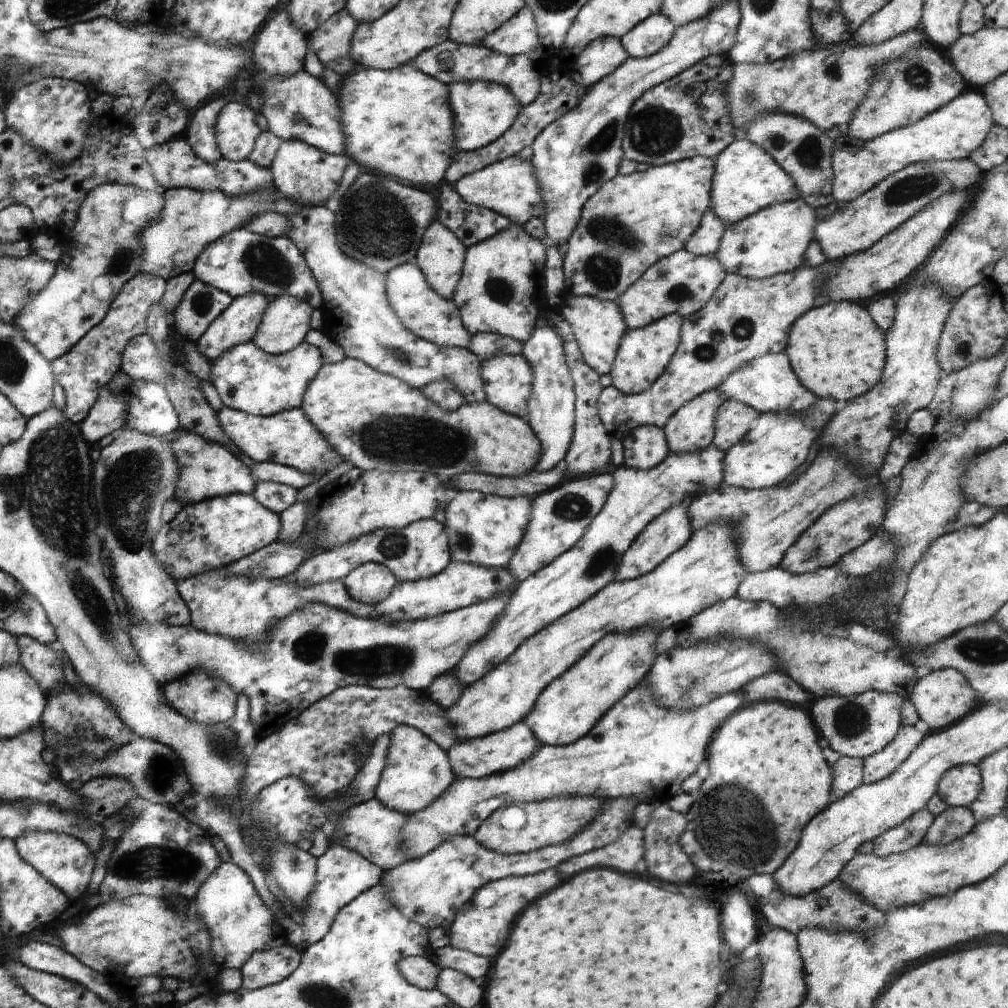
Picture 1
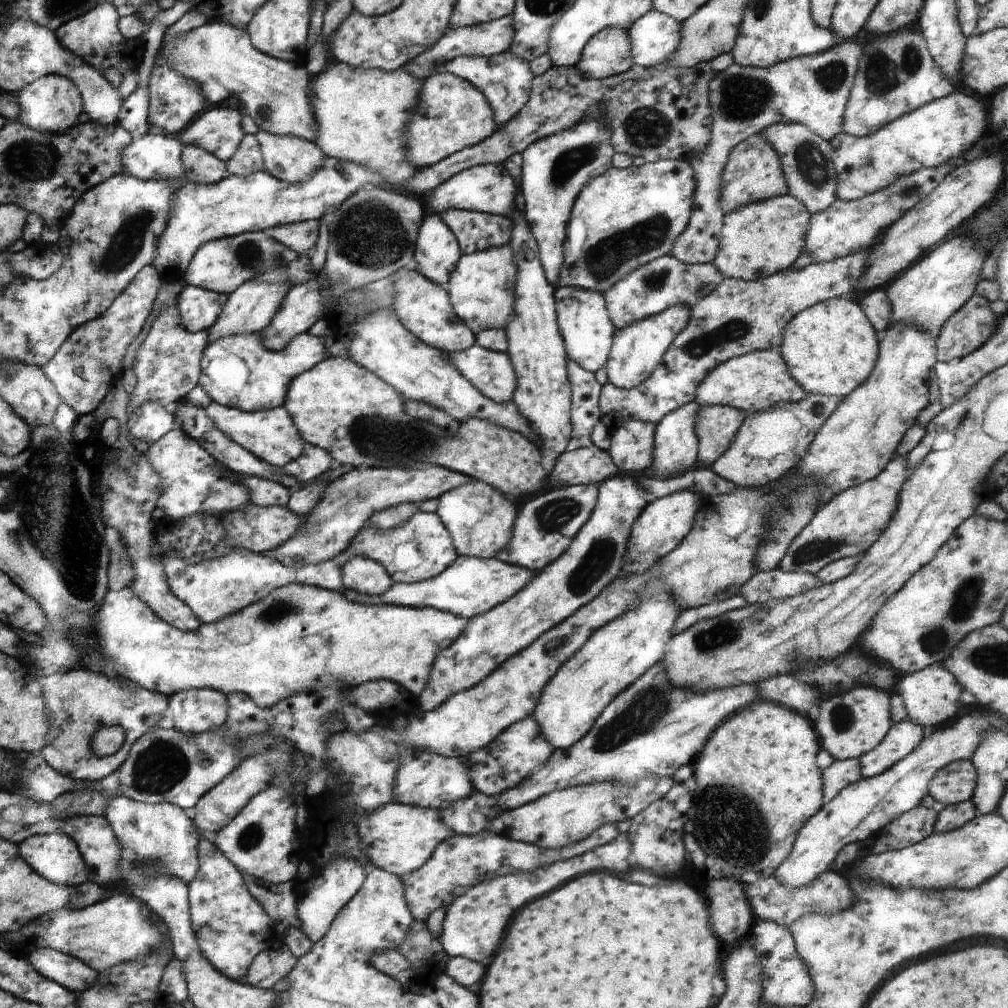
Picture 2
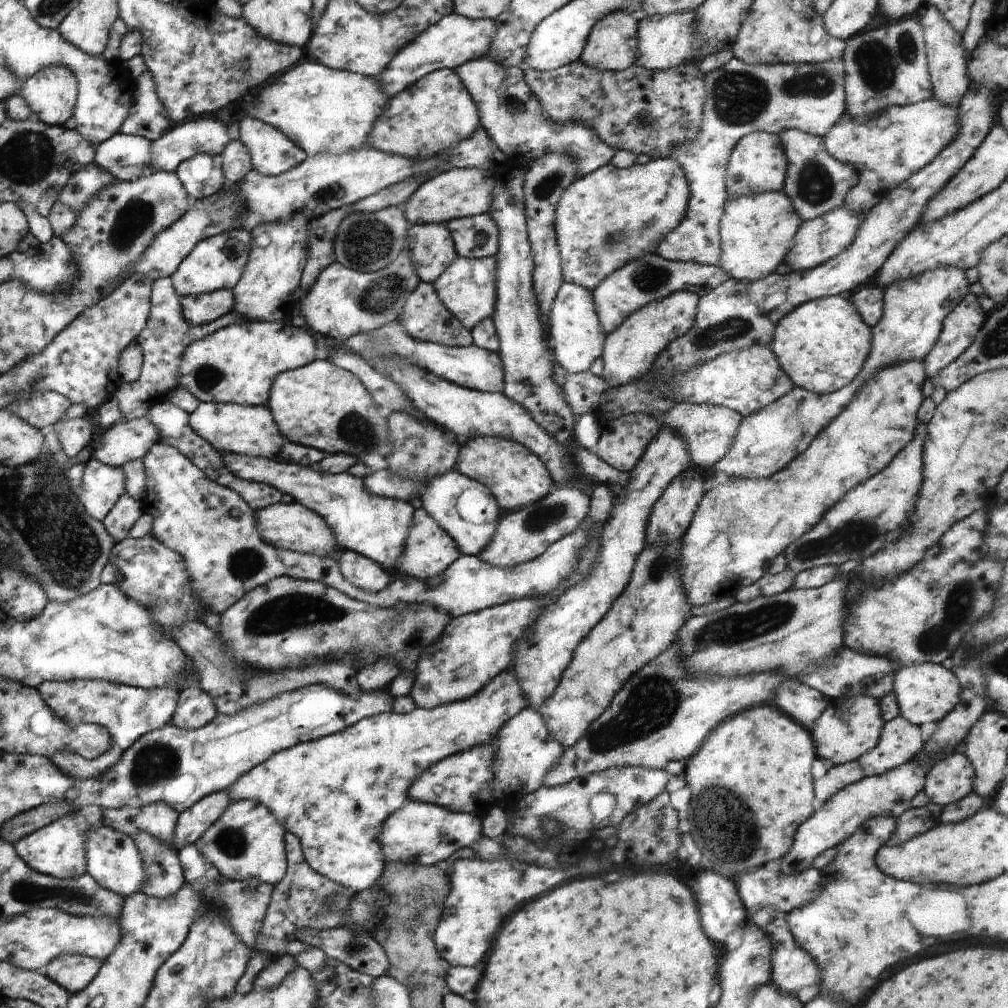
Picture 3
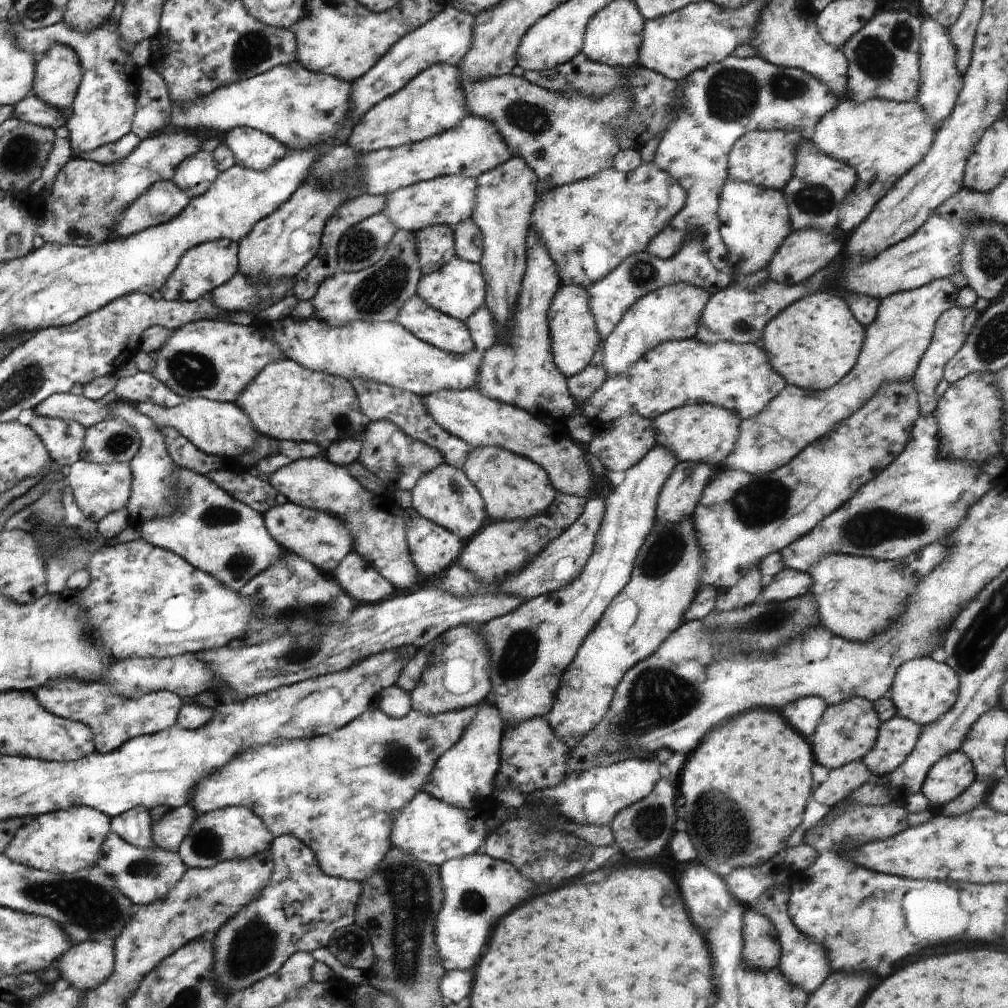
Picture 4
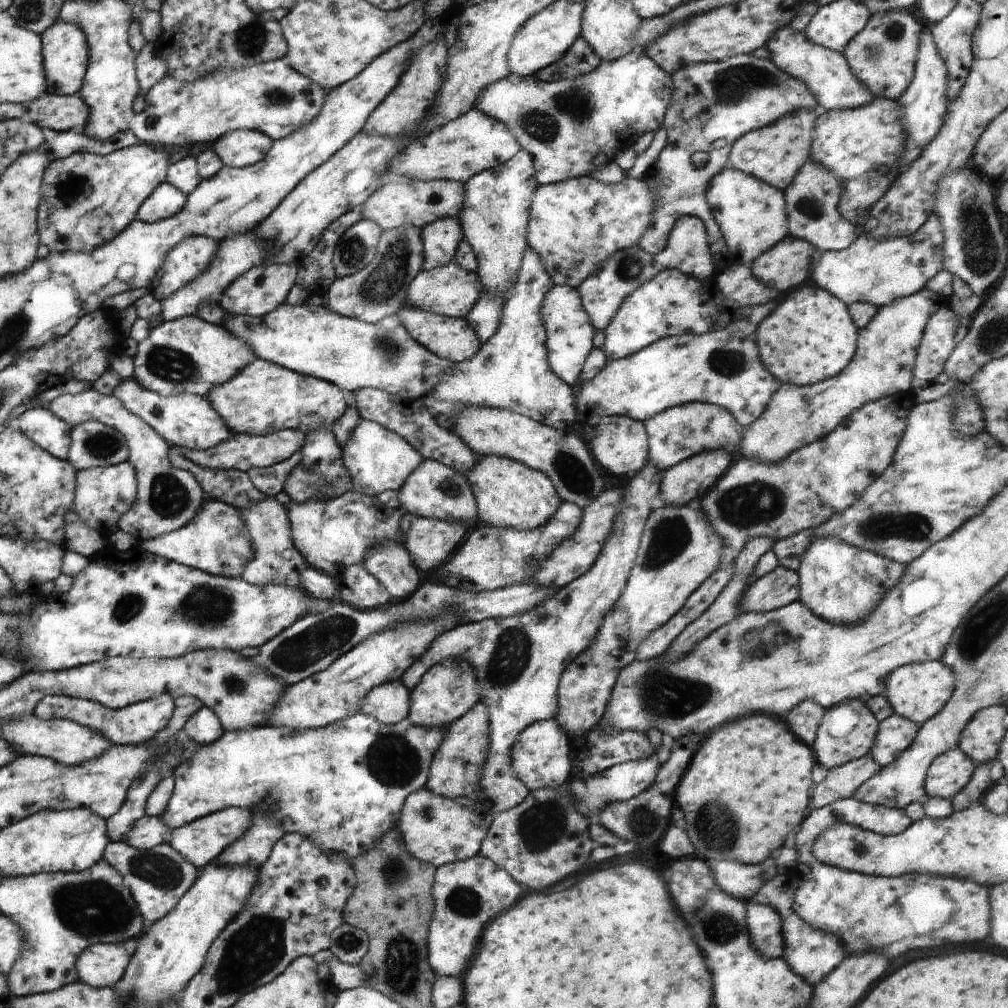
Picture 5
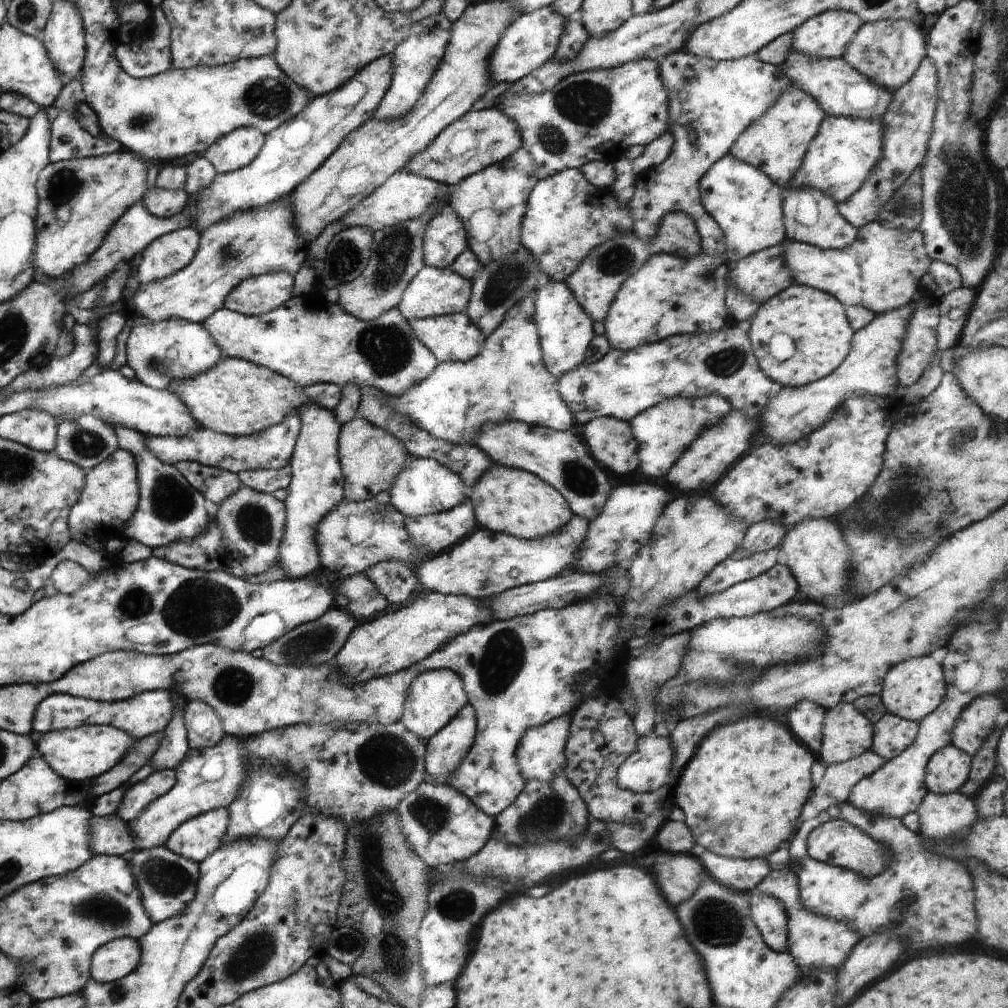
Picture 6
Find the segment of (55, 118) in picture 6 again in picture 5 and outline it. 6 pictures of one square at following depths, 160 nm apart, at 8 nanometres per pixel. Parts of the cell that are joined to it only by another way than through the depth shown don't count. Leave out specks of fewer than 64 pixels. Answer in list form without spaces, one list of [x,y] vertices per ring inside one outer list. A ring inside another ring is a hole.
[[[80,130],[45,131],[46,142],[54,158],[63,159],[79,153],[94,153],[95,155],[110,155],[118,149],[134,146],[139,140],[133,132],[119,132],[110,140],[99,141],[87,137]]]

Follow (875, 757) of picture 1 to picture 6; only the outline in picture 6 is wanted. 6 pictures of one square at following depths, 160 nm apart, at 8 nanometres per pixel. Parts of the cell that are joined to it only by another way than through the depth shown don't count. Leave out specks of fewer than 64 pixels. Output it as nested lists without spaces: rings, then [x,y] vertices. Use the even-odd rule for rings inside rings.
[[[886,713],[874,723],[875,734],[872,739],[872,750],[878,756],[890,760],[896,758],[908,748],[916,738],[919,723],[901,716]]]

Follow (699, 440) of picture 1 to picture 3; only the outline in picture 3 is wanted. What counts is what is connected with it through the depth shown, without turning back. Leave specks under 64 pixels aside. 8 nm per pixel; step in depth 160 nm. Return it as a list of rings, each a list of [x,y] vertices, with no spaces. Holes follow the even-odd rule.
[[[660,427],[658,434],[645,448],[645,453],[630,470],[630,479],[624,488],[612,486],[615,503],[601,532],[601,551],[597,564],[580,584],[569,588],[550,603],[531,628],[518,639],[509,670],[517,674],[521,691],[532,709],[541,707],[558,686],[564,669],[570,664],[578,643],[604,618],[614,601],[630,582],[638,555],[647,543],[646,529],[656,501],[664,489],[692,465],[687,444],[672,429]]]

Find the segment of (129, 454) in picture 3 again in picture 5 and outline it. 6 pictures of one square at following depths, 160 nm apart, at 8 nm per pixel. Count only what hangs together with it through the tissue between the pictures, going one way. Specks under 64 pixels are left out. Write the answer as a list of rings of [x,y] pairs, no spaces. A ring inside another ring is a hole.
[[[90,420],[72,427],[67,460],[77,470],[109,467],[129,460],[129,446],[119,430],[97,420]]]

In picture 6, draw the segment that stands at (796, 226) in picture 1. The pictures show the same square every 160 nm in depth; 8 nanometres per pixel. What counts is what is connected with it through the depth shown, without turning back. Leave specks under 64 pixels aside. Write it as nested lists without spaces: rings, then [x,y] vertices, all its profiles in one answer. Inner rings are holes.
[[[728,153],[712,164],[699,183],[704,208],[724,233],[726,258],[730,264],[755,252],[782,245],[786,240],[783,221],[785,190],[759,168]]]

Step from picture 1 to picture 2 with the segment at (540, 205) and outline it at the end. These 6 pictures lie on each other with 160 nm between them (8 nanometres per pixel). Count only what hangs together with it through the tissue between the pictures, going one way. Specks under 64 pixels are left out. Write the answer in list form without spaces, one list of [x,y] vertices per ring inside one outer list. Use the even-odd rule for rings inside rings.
[[[503,163],[476,165],[455,174],[452,178],[438,185],[429,199],[427,212],[439,214],[444,209],[457,208],[512,217],[516,210],[514,197],[519,191],[520,187],[517,188],[516,181],[506,171]]]

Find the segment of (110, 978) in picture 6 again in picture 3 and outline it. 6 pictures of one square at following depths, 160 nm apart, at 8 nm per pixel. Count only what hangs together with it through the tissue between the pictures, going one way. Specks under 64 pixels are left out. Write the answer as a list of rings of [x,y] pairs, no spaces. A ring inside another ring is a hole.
[[[60,955],[42,972],[74,994],[90,986],[101,968],[101,960],[86,955]]]

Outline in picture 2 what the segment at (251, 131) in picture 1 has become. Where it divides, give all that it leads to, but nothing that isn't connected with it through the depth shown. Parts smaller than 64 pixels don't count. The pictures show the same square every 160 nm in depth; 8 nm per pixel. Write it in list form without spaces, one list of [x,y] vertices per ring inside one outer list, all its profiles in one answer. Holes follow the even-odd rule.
[[[210,108],[185,129],[179,140],[184,146],[198,146],[227,163],[246,138],[240,120],[238,110]]]

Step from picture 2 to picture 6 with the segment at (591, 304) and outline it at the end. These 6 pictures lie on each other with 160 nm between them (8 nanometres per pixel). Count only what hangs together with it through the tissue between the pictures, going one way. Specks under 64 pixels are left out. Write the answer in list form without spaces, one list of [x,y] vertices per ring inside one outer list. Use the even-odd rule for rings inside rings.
[[[546,281],[535,292],[535,321],[543,354],[544,366],[559,379],[586,362],[586,353],[595,337],[593,320],[577,303],[566,282]]]

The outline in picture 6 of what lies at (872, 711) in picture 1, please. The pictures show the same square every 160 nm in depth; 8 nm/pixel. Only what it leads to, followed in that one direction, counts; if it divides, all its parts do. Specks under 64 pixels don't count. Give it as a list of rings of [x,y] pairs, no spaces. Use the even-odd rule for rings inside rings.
[[[852,703],[837,704],[826,709],[821,747],[817,759],[825,766],[840,764],[872,748],[875,726]]]

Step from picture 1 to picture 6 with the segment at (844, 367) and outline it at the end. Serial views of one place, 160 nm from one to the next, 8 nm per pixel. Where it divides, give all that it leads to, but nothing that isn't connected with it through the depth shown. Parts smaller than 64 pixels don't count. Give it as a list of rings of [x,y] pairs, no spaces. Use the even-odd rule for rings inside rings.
[[[798,283],[761,303],[747,333],[764,374],[782,387],[795,388],[834,372],[848,356],[855,333],[844,309],[831,294]]]

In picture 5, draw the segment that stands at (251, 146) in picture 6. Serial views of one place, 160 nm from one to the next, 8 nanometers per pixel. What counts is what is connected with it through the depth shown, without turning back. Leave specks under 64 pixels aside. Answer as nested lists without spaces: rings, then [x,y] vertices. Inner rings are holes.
[[[236,129],[214,143],[214,152],[226,167],[244,168],[266,159],[274,146],[271,137],[257,130]]]

